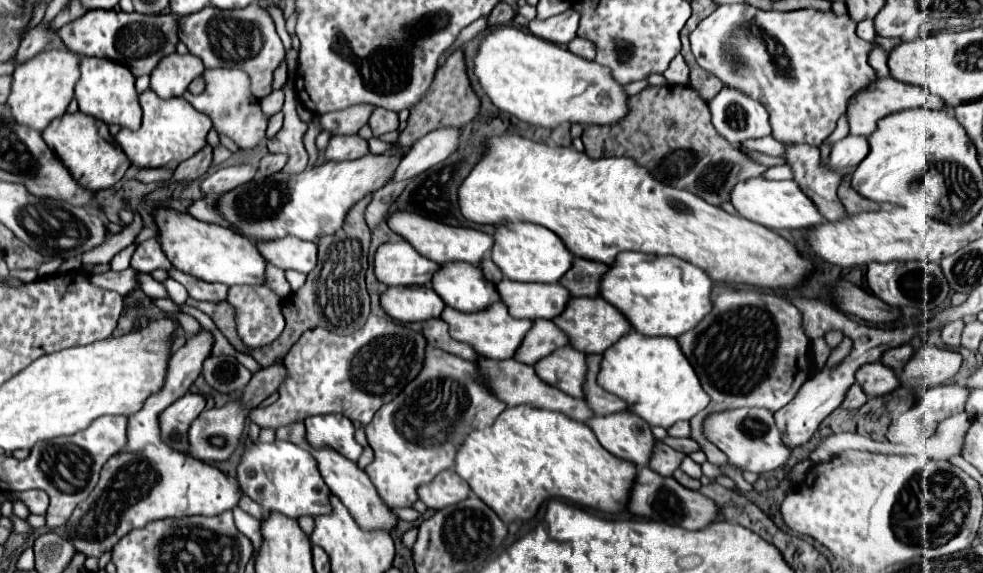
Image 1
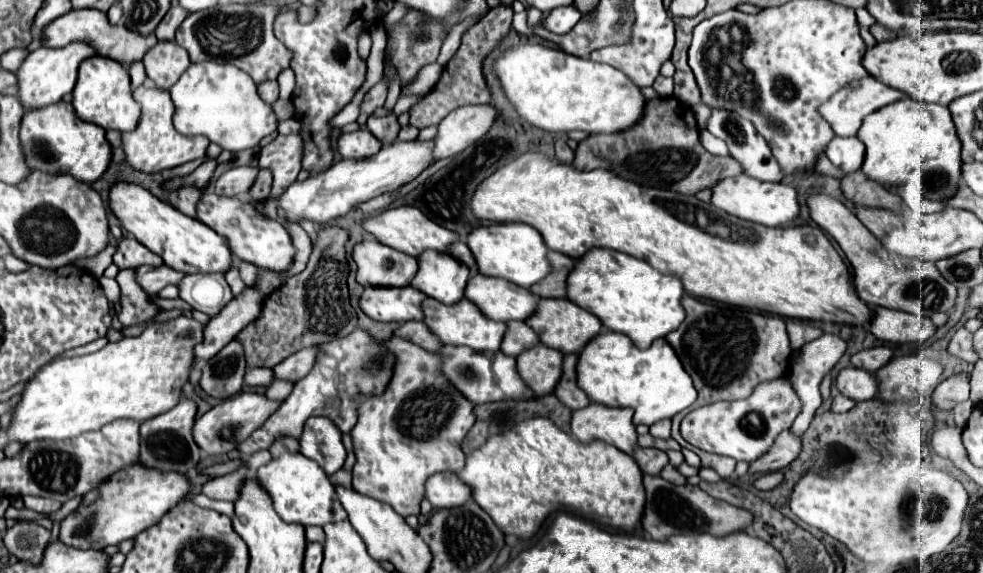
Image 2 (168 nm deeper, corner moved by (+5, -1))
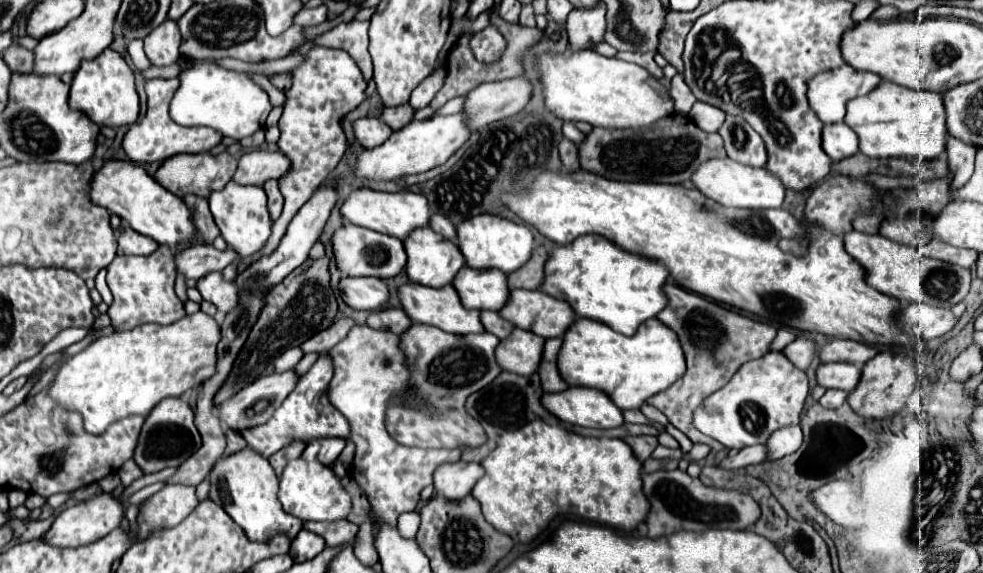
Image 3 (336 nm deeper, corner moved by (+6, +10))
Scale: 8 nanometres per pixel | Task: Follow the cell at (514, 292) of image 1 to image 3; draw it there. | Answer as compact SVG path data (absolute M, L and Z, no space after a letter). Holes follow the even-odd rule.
M463 266L453 278L453 286L457 288L465 308L501 310L509 298L507 274L501 270L475 270Z

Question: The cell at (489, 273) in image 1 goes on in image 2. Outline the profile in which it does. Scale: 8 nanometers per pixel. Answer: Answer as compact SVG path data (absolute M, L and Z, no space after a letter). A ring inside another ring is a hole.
M464 241L454 243L454 247L450 247L450 255L452 255L454 259L458 259L460 263L468 265L472 273L476 273L476 261L474 261L474 255L472 255L470 247L468 247Z

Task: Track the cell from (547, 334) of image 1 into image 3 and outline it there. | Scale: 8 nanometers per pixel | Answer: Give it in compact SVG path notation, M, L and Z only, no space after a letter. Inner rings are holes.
M481 312L481 324L485 324L485 332L495 334L497 338L507 338L509 332L513 330L513 326L509 322L505 322L503 318L499 318L497 312Z

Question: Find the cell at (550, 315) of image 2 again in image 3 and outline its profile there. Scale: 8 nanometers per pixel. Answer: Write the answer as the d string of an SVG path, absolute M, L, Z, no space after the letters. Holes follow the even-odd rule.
M513 290L509 304L501 308L499 316L513 326L535 332L541 338L563 336L575 320L575 312L563 300L547 296L541 290Z

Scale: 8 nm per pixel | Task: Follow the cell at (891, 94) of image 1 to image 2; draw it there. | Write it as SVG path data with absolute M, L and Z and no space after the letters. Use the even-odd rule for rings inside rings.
M864 77L860 81L854 81L850 85L846 85L844 89L840 89L838 93L834 93L830 97L830 101L826 101L822 107L820 107L820 115L830 123L830 127L834 129L836 135L840 137L852 137L858 133L860 125L862 125L862 119L890 103L896 103L898 99L904 99L906 93L898 91L898 89L892 89L888 85L884 85L882 81L874 79L874 77Z

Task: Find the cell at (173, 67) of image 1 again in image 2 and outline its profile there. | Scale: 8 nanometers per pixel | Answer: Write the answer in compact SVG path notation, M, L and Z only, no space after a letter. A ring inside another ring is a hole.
M158 41L146 55L144 55L144 67L148 79L158 89L170 89L180 75L190 67L188 53L178 47L174 41Z

